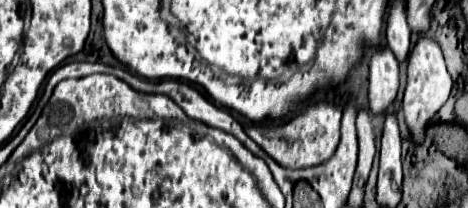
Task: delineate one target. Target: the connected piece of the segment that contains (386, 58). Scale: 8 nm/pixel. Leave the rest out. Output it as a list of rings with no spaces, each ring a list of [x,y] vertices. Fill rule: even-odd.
[[[379,48],[369,64],[369,112],[385,114],[399,90],[399,62],[389,48]]]

